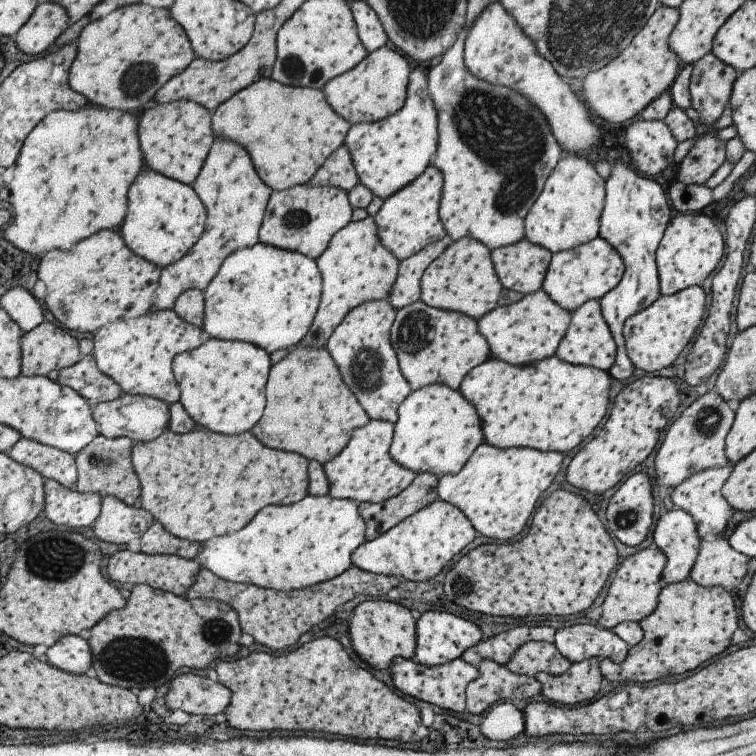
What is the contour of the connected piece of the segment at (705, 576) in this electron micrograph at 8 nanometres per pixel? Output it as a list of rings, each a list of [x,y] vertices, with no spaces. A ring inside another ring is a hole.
[[[725,536],[703,540],[690,571],[690,578],[703,587],[719,586],[731,591],[742,584],[748,572],[749,558],[736,552]]]

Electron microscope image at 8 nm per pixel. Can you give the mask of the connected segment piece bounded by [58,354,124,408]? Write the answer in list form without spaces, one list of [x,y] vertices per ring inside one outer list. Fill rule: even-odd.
[[[92,354],[82,356],[76,364],[59,370],[58,382],[63,387],[74,389],[92,408],[124,394],[122,387],[98,368]]]

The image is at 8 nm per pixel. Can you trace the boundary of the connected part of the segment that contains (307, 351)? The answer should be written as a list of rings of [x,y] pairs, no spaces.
[[[296,345],[288,355],[272,364],[265,388],[264,416],[252,434],[268,448],[298,452],[322,465],[340,454],[354,429],[371,418],[350,388],[342,382],[337,364],[327,347]]]

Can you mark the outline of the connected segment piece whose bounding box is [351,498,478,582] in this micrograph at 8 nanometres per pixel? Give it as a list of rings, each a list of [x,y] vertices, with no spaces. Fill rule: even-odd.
[[[438,498],[374,540],[358,546],[351,556],[352,566],[375,575],[427,582],[442,572],[477,535],[477,530],[462,510]]]

